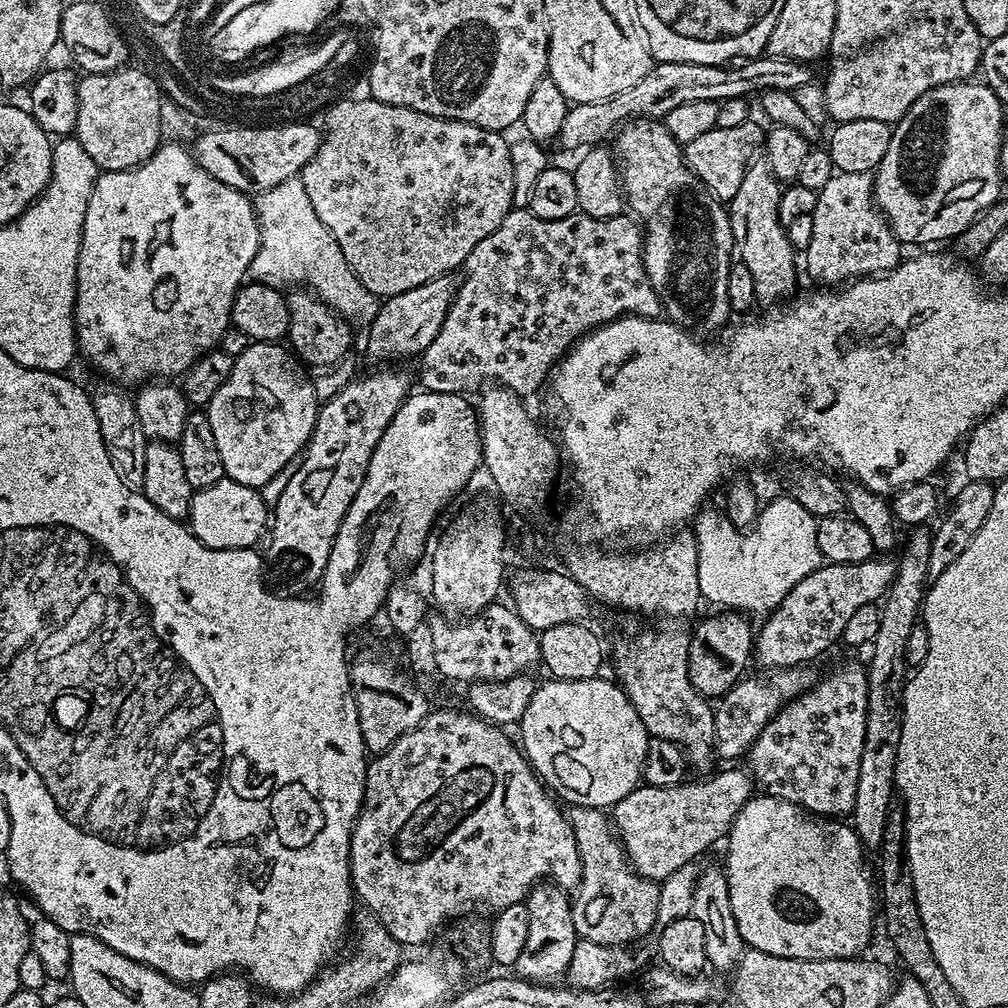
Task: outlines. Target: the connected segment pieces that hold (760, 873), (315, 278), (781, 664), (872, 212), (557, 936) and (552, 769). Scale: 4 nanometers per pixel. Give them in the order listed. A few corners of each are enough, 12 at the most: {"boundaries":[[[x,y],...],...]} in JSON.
{"boundaries":[[[753,795],[728,831],[748,948],[850,960],[878,892],[851,823]],[[299,178],[255,197],[257,284],[311,290],[349,321],[378,298]],[[896,560],[825,563],[754,636],[755,663],[807,665],[883,601]],[[866,172],[816,194],[802,260],[824,286],[894,271],[902,245]],[[529,892],[526,947],[514,966],[529,982],[567,973],[578,939],[569,893]],[[545,679],[520,719],[565,805],[641,787],[650,737],[609,680]]]}

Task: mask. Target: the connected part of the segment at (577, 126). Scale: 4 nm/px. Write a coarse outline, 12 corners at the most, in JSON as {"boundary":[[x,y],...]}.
{"boundary":[[767,54],[735,66],[657,63],[642,82],[572,104],[558,140],[583,149],[633,118],[716,104],[811,78]]}

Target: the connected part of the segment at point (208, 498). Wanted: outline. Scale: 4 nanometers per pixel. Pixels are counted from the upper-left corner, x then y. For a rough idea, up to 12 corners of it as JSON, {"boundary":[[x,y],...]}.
{"boundary":[[230,479],[193,491],[186,517],[208,548],[256,548],[259,491]]}

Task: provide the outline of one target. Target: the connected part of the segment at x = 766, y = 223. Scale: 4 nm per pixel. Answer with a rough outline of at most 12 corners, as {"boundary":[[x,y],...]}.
{"boundary":[[753,162],[726,204],[735,255],[761,305],[787,301],[798,253],[781,181]]}

